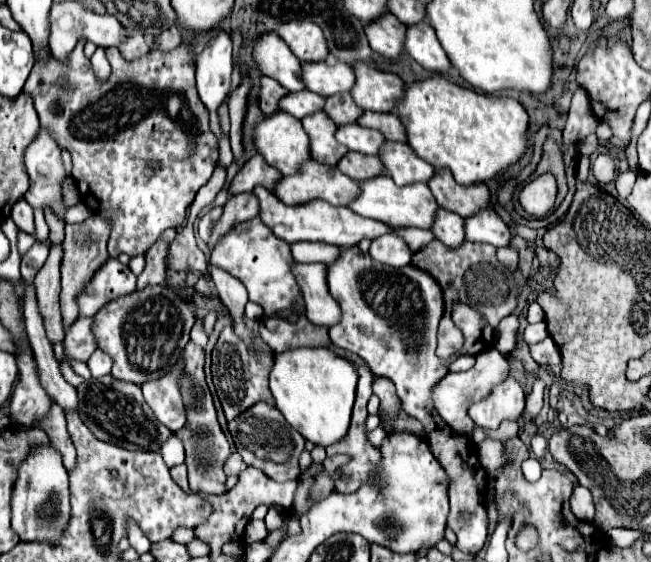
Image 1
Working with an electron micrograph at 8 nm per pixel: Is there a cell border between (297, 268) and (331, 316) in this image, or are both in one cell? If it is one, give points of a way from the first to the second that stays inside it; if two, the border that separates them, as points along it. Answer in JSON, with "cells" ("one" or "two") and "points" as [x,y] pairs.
{"cells":"one","points":[[319,288]]}

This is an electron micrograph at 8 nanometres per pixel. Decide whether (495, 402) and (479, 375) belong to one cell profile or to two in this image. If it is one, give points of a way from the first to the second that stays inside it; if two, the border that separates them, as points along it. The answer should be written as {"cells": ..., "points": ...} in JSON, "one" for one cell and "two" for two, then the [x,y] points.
{"cells":"two","points":[[475,426],[474,421],[470,419],[469,408],[483,398],[486,398],[494,390],[495,386],[501,385],[511,374]]}

